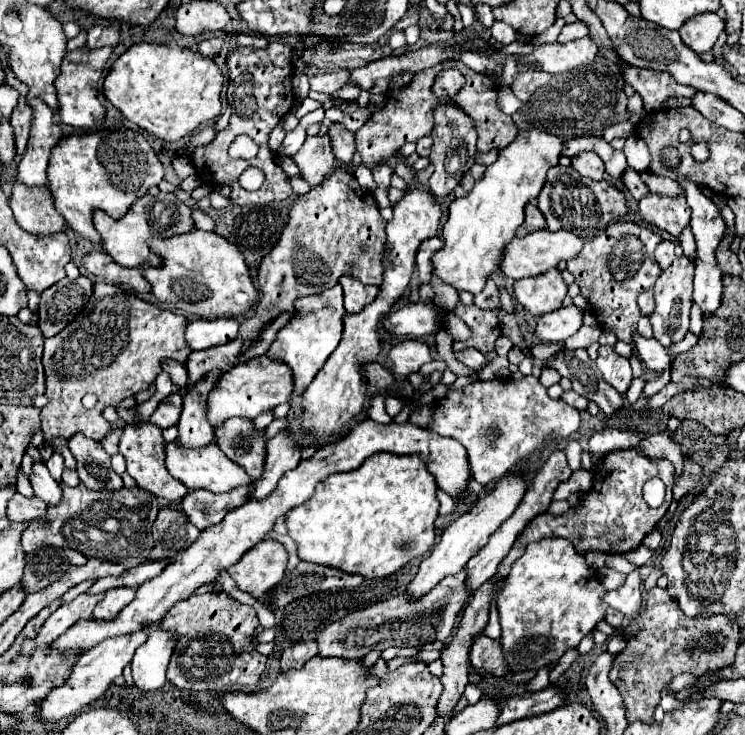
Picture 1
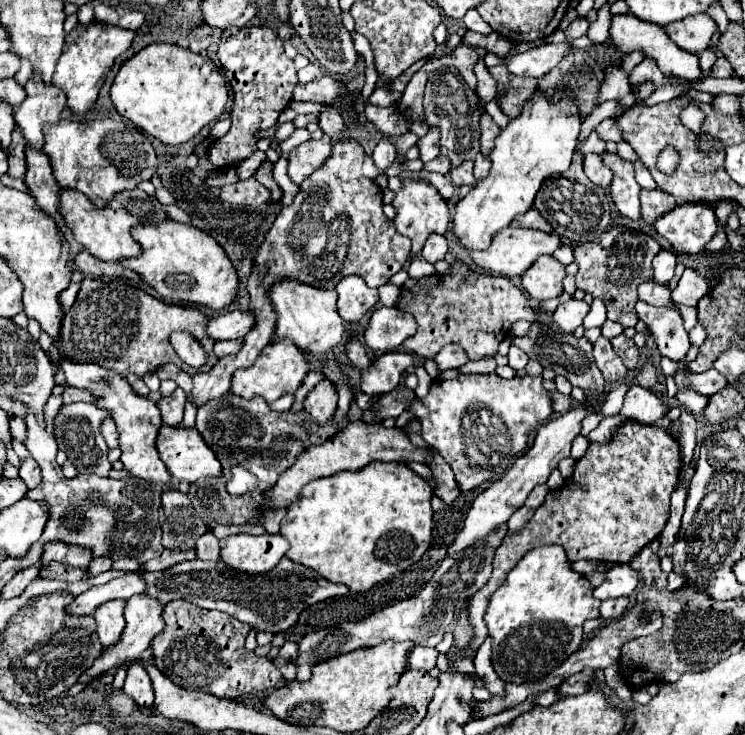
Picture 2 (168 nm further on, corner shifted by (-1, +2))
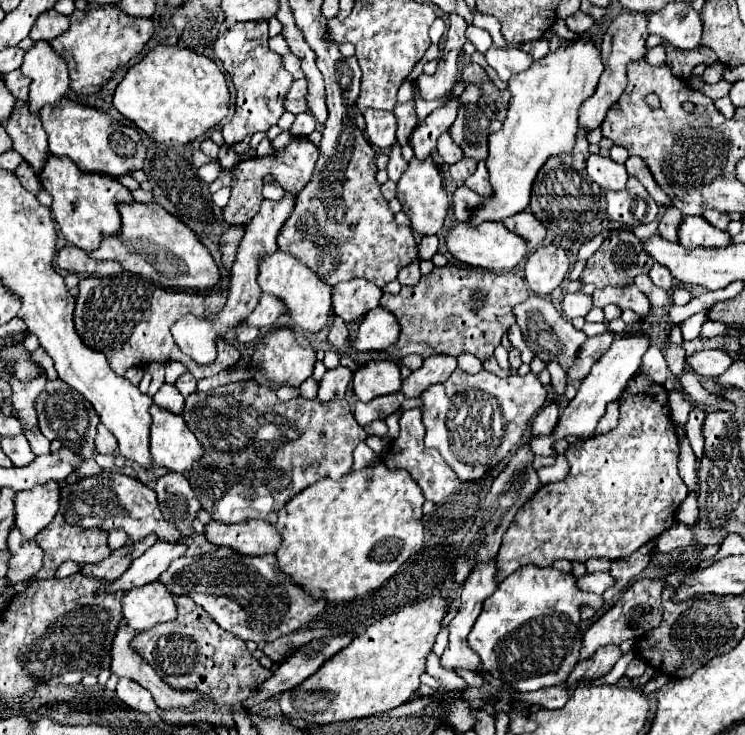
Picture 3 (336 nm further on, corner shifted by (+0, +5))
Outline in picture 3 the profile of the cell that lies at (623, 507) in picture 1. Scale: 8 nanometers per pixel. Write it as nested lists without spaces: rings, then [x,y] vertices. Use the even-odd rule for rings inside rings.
[[[639,373],[629,381],[627,393],[623,393],[623,397],[619,399],[619,407],[619,425],[613,431],[585,439],[565,451],[571,467],[567,479],[543,485],[519,509],[511,527],[503,535],[503,545],[497,553],[497,581],[503,581],[515,569],[527,563],[549,567],[557,559],[581,563],[591,557],[605,557],[611,561],[625,559],[673,525],[671,519],[675,519],[681,501],[687,497],[687,485],[677,469],[679,439],[669,417],[667,391],[663,385],[651,383]]]

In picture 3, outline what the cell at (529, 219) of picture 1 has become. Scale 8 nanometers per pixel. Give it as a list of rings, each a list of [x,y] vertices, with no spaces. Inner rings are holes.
[[[529,209],[503,219],[503,225],[509,231],[525,237],[529,243],[529,249],[537,249],[541,245],[541,241],[545,239],[545,225]]]

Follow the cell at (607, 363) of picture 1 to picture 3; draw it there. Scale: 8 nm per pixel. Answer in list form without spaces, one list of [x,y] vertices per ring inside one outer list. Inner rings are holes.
[[[603,333],[603,335],[595,335],[595,337],[589,337],[585,343],[583,343],[583,349],[579,351],[579,361],[575,361],[575,369],[567,371],[567,377],[569,377],[569,383],[575,383],[579,385],[587,373],[591,371],[593,363],[597,363],[603,353],[609,351],[613,343],[613,337],[611,333]]]

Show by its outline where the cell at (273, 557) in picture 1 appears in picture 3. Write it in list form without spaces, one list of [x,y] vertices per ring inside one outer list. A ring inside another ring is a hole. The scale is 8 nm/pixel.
[[[211,521],[205,527],[205,537],[213,545],[227,545],[229,549],[247,557],[261,557],[275,553],[281,545],[277,529],[265,521],[247,521],[233,525]]]

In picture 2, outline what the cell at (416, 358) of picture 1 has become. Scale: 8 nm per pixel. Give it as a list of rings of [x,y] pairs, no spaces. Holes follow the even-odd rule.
[[[402,350],[396,352],[386,352],[372,360],[368,370],[362,370],[362,380],[360,380],[360,390],[368,396],[376,394],[388,394],[396,390],[400,384],[402,372],[412,366],[414,356]]]

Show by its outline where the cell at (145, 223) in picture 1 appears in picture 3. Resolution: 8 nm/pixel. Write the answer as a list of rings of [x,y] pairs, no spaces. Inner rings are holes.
[[[49,155],[47,165],[41,171],[41,183],[53,197],[53,217],[61,227],[65,239],[83,251],[95,251],[105,237],[117,237],[121,233],[119,203],[133,203],[133,195],[113,177],[103,177],[97,173],[83,173],[73,161],[55,159]]]

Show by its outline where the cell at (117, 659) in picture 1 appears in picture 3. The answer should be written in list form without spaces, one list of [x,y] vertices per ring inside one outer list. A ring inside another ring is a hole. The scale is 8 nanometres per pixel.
[[[159,581],[133,587],[123,597],[123,617],[135,633],[147,631],[157,623],[167,623],[177,617],[173,595]]]

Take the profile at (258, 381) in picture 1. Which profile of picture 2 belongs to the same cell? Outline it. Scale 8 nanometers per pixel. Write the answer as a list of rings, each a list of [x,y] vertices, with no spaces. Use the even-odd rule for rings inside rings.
[[[272,340],[258,356],[258,360],[246,368],[246,370],[238,370],[232,378],[232,394],[242,396],[242,398],[254,398],[254,396],[262,396],[266,402],[274,402],[284,394],[294,394],[304,376],[308,374],[310,366],[308,366],[308,358],[300,352],[300,348],[296,348],[296,344],[292,344],[290,340]]]

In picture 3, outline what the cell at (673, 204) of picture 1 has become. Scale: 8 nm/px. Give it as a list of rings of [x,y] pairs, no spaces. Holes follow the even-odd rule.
[[[687,215],[679,225],[679,243],[693,247],[723,247],[729,243],[729,233],[713,227],[701,215]]]

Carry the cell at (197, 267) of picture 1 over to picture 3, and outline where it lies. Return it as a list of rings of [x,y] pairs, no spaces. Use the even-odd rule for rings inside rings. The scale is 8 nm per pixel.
[[[133,203],[119,205],[123,229],[119,237],[107,237],[97,251],[91,251],[95,259],[115,259],[125,271],[147,277],[163,289],[175,291],[207,291],[219,285],[221,273],[215,265],[209,249],[195,237],[195,233],[177,217],[167,213],[157,203]]]

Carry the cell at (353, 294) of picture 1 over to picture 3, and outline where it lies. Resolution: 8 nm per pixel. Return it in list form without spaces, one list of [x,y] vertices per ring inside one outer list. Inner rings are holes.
[[[349,279],[333,287],[333,311],[345,323],[361,319],[367,311],[379,305],[383,291],[367,279]]]

